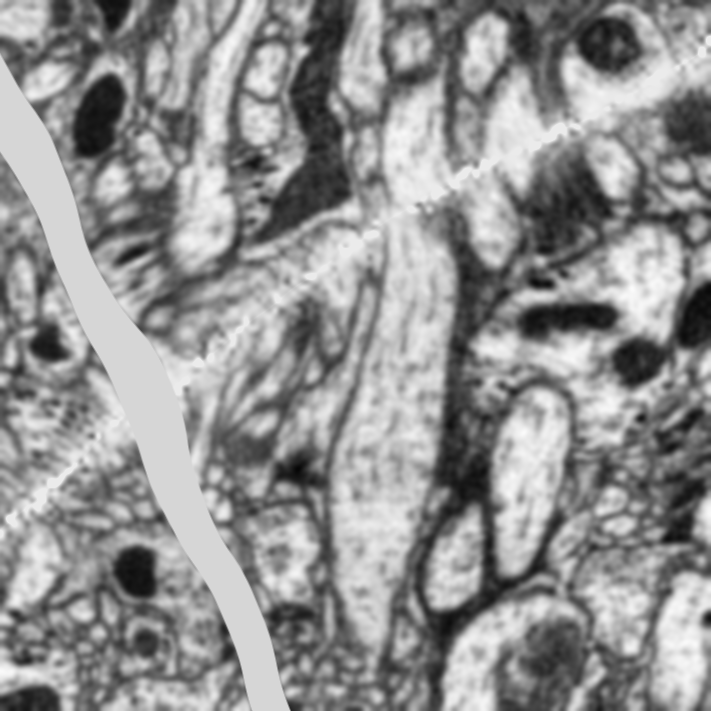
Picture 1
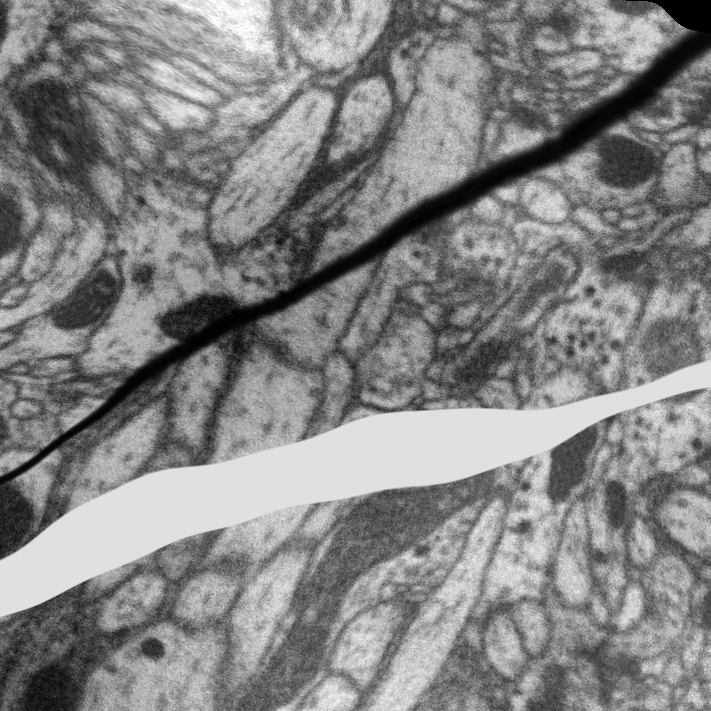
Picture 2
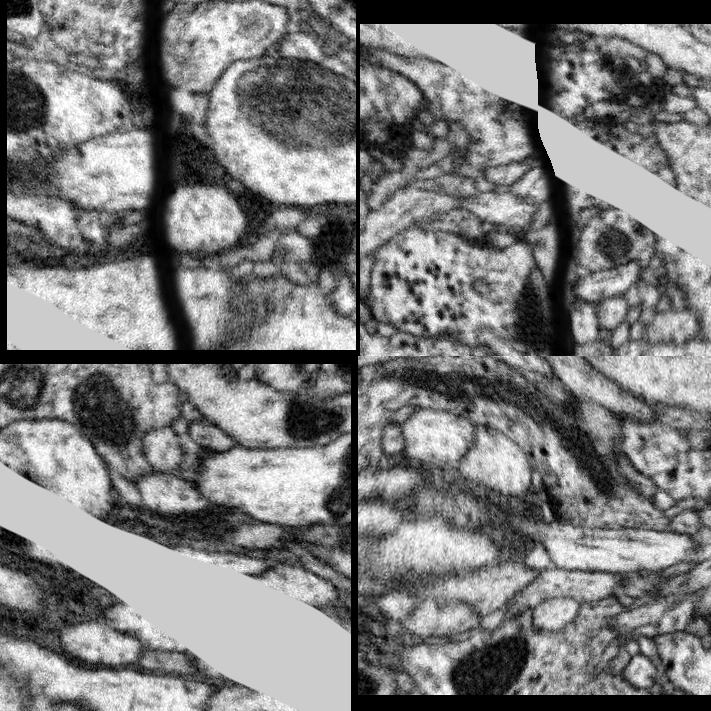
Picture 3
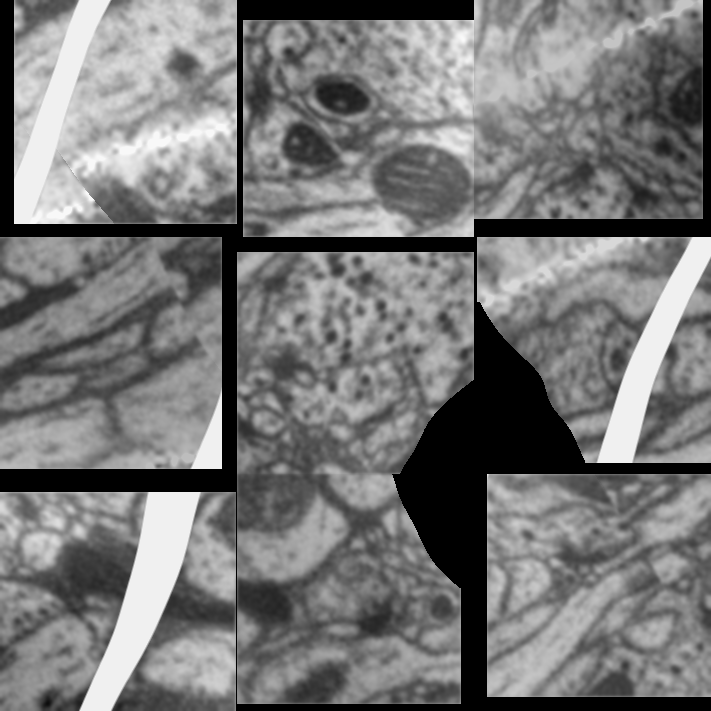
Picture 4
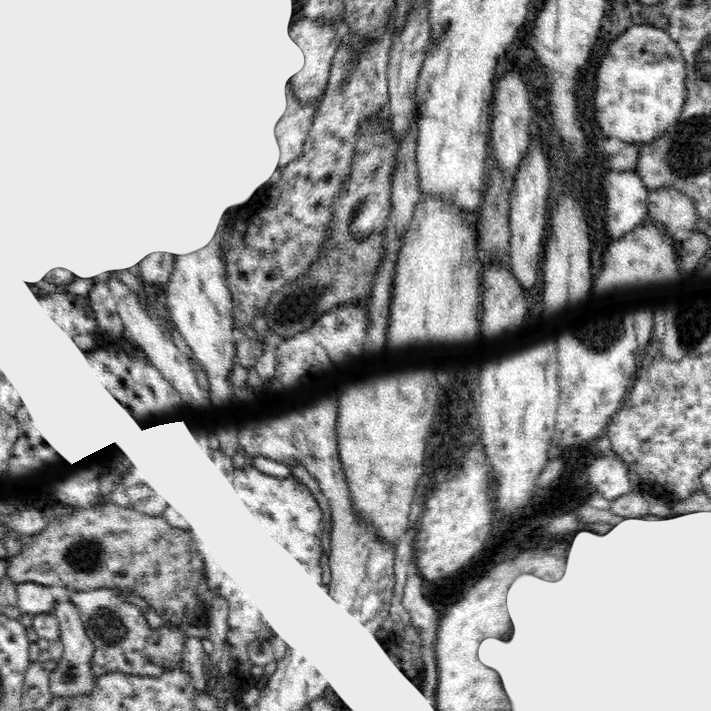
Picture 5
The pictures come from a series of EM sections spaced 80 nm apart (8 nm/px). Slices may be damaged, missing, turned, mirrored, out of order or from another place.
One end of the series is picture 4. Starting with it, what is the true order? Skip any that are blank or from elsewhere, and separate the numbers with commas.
4, 5, 3, 1, 2

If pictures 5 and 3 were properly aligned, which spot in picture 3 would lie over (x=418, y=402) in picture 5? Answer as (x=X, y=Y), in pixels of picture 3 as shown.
(x=147, y=272)

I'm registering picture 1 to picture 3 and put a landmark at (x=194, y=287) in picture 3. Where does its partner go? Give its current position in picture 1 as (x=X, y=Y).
(x=399, y=537)

